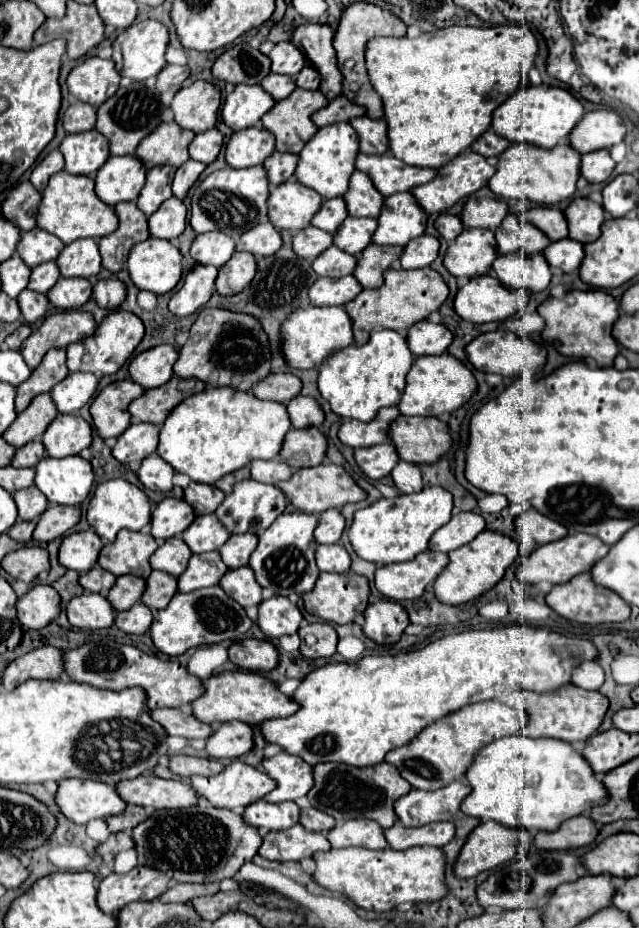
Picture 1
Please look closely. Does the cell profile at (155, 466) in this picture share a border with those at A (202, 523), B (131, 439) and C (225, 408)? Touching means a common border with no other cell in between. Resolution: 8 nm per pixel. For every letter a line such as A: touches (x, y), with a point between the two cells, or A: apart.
A: apart
B: touches (143, 459)
C: touches (165, 462)

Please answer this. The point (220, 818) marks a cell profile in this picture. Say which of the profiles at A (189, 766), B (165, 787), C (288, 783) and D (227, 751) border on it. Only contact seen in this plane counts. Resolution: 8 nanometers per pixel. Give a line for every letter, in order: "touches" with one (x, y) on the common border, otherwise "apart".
A: apart
B: touches (178, 808)
C: apart
D: apart

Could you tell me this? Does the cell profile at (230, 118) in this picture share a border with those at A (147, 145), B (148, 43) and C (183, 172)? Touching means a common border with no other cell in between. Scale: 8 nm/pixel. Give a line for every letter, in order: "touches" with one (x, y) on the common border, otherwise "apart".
A: apart
B: apart
C: apart

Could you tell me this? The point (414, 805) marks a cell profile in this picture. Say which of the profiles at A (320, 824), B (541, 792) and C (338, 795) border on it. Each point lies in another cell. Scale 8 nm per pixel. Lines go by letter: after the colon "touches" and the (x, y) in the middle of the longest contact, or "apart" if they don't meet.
A: apart
B: touches (467, 795)
C: touches (395, 803)

